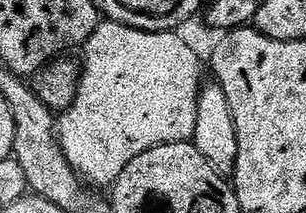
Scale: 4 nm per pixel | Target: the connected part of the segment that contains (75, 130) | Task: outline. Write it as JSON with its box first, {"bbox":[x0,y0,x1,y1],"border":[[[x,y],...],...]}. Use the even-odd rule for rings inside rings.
{"bbox":[57,21,202,188],"border":[[[113,21],[99,22],[81,52],[82,80],[76,101],[57,120],[58,140],[72,169],[87,184],[109,188],[124,173],[124,165],[148,149],[169,143],[189,143],[200,126],[198,97],[202,94],[202,63],[174,31],[135,31]]]}

